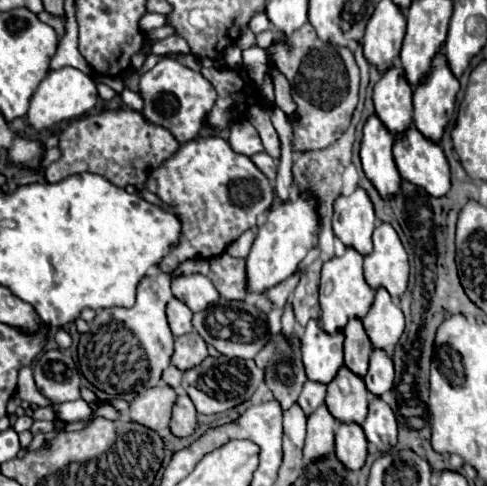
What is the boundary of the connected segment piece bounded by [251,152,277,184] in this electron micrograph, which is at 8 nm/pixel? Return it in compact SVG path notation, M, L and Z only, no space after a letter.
M259 152L259 154L255 154L251 160L253 160L253 164L269 178L269 182L273 184L273 182L275 182L275 176L277 176L277 162L275 162L267 152Z

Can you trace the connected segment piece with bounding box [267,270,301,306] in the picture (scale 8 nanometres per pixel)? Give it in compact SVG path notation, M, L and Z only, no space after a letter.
M297 270L295 274L291 274L287 280L279 282L277 286L273 286L273 288L267 292L269 298L271 298L271 302L277 304L277 306L283 306L283 304L289 300L291 292L295 290L295 286L299 284L299 278L301 278L301 270Z

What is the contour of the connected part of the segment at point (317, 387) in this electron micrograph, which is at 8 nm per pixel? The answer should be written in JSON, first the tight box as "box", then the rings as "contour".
{"box":[297,380,327,416],"contour":[[[307,380],[307,384],[303,386],[303,392],[301,392],[299,400],[297,400],[297,404],[305,412],[305,416],[313,414],[325,402],[325,392],[327,392],[325,384],[315,384],[315,382]]]}

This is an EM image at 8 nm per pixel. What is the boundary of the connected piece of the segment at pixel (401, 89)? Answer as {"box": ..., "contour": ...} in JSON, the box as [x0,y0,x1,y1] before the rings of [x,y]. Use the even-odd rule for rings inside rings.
{"box":[375,68,413,134],"contour":[[[391,68],[375,84],[375,112],[383,126],[393,134],[407,132],[413,124],[413,88],[407,84],[403,70]]]}

